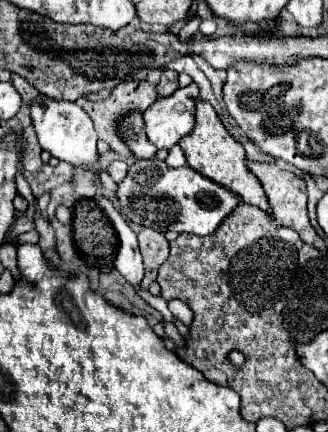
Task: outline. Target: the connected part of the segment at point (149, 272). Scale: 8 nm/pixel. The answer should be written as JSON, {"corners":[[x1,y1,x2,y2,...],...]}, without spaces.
{"corners":[[143,228,137,234,137,240,139,240,139,250,141,250,141,256,143,256,143,264,145,264,143,288,149,288,151,282,155,282,155,278,157,278,159,266,169,256,169,242,165,240,165,236,161,232,155,232,151,228]]}

